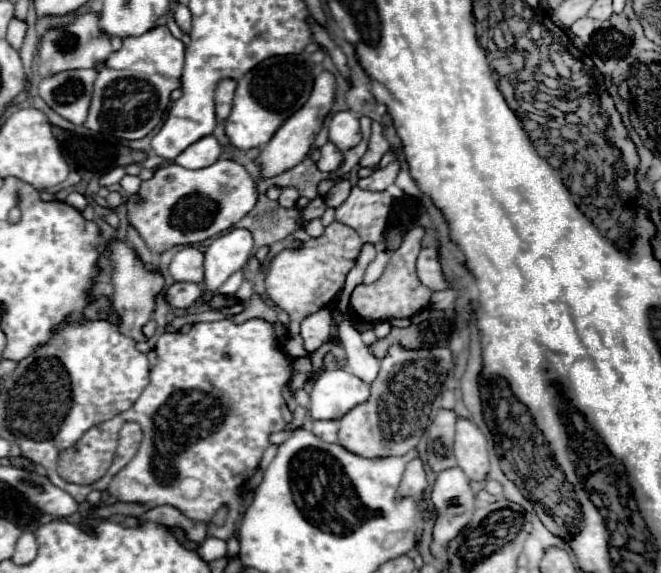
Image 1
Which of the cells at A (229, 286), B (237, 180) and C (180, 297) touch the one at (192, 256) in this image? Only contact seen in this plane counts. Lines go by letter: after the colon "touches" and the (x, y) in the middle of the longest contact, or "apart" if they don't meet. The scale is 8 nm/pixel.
A: apart
B: touches (186, 245)
C: touches (188, 281)

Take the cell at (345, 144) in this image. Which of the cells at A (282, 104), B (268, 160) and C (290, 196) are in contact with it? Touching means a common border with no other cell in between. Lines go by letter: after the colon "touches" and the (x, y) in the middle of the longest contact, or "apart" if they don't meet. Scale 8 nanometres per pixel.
A: apart
B: touches (327, 119)
C: apart

